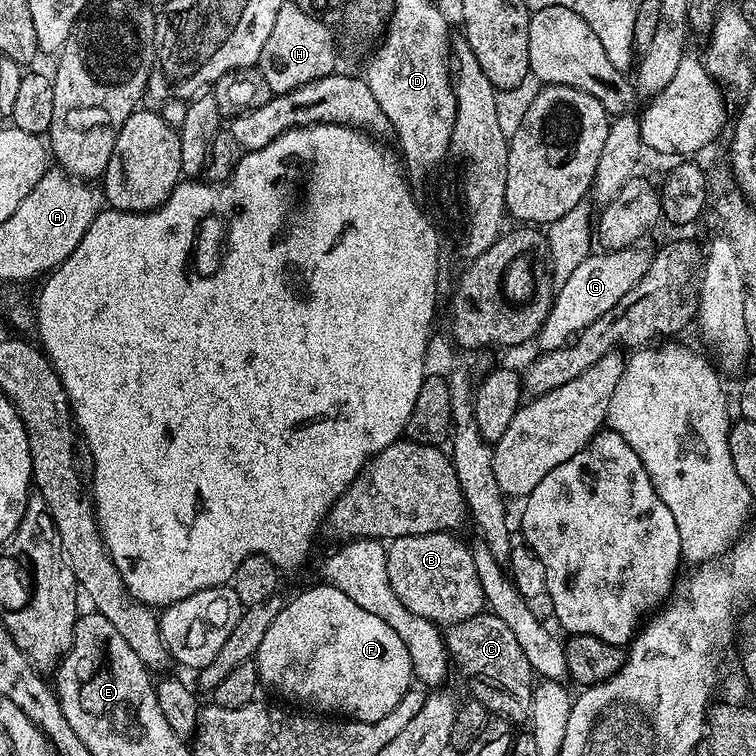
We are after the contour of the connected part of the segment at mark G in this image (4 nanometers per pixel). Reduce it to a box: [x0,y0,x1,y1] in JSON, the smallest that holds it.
[536,246,652,351]

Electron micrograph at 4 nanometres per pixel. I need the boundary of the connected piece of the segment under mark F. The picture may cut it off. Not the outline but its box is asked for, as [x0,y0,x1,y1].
[254,582,413,722]

